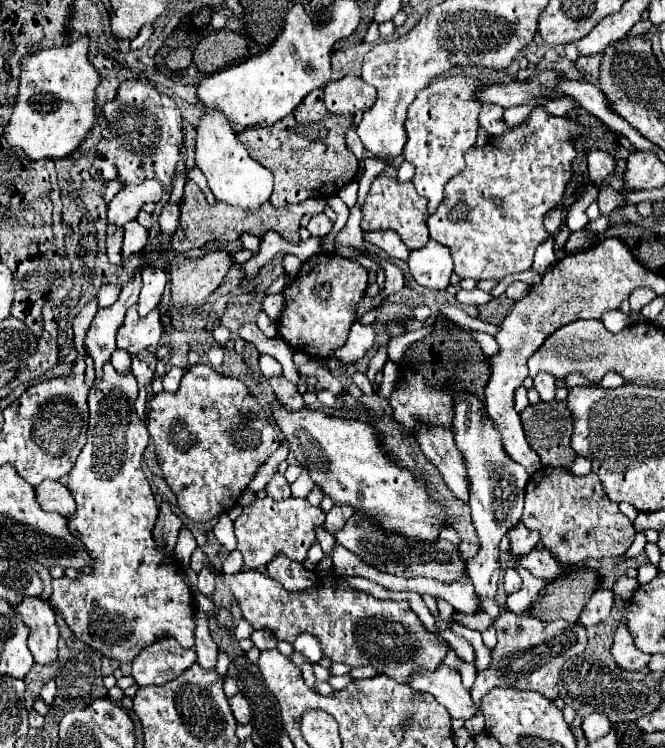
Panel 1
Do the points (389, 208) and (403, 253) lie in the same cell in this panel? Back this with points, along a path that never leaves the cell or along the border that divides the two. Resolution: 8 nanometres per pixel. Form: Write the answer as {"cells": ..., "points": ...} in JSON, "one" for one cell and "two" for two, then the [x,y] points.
{"cells":"two","points":[[364,232],[380,230],[396,231],[398,233],[398,236],[409,246],[409,249],[412,250]]}

